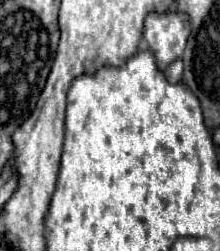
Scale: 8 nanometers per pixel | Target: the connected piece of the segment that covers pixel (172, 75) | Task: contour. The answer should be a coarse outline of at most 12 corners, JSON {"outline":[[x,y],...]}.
{"outline":[[174,61],[165,71],[170,83],[181,80],[184,64]]}

